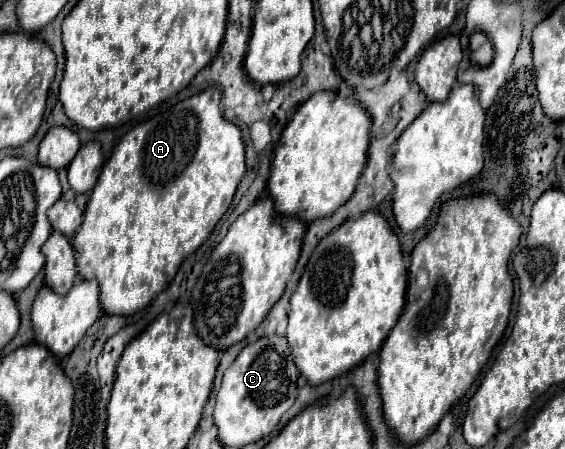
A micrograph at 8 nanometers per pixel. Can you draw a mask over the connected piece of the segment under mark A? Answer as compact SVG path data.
M208 88L192 98L186 98L182 102L178 102L176 106L172 106L170 110L158 114L158 116L152 116L148 118L146 122L134 126L114 148L112 156L108 158L108 162L104 164L104 170L100 172L100 178L92 190L92 196L88 200L88 206L86 206L86 212L84 212L84 222L82 226L78 228L76 236L72 238L72 248L74 248L74 254L76 254L76 268L78 268L78 274L84 278L84 280L96 280L98 286L100 286L100 306L106 314L120 314L120 316L130 316L138 310L142 310L158 292L162 292L170 280L176 276L178 272L178 266L182 264L182 260L186 256L190 256L192 252L196 252L204 240L210 236L210 232L214 230L216 222L224 216L224 212L228 210L230 202L232 202L232 196L236 192L236 186L240 184L240 180L244 178L246 174L246 144L242 140L242 132L240 128L226 120L224 114L222 114L222 92L218 88Z

